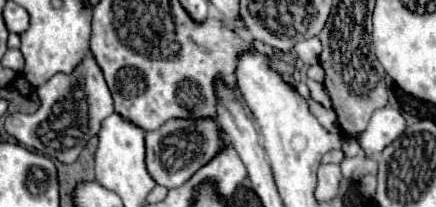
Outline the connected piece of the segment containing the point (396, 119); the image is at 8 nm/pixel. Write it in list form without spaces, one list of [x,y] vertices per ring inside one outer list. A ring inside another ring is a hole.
[[[384,106],[372,114],[368,128],[358,136],[358,144],[366,156],[376,156],[390,142],[394,142],[404,132],[404,128],[406,121],[402,112],[392,106]]]

